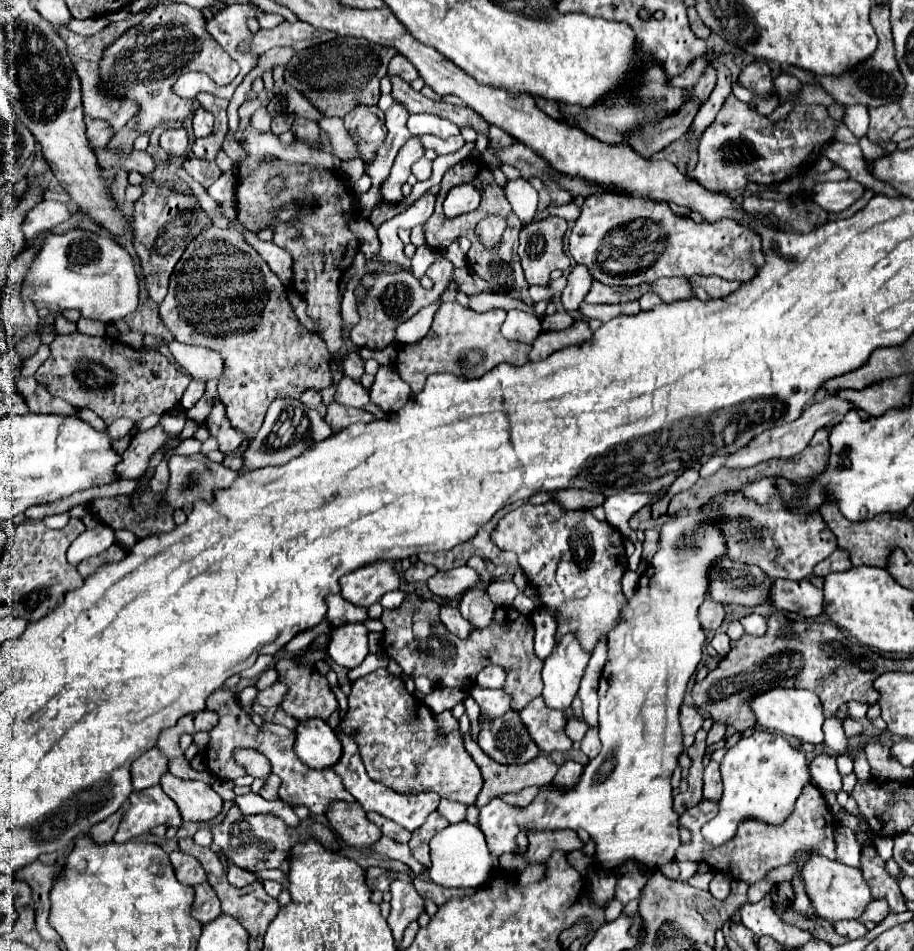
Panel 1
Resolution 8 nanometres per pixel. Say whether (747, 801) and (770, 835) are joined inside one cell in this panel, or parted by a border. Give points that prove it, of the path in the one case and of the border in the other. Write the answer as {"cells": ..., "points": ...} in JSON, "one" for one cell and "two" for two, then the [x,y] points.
{"cells":"two","points":[[727,842],[732,840],[734,836],[737,836],[739,825],[745,821],[760,821],[770,826],[781,826],[793,814],[797,804]]}

